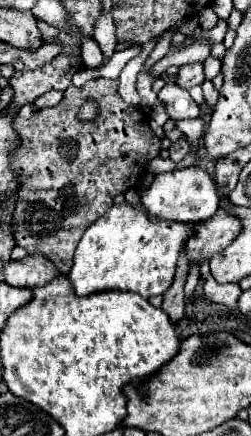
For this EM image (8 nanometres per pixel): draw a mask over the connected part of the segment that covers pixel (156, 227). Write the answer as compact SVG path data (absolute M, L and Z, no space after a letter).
M124 201L112 205L106 215L88 227L76 247L74 265L68 273L72 289L80 297L108 289L136 291L146 299L152 295L162 295L172 285L176 261L190 235L190 223L154 219L142 203L134 205Z

